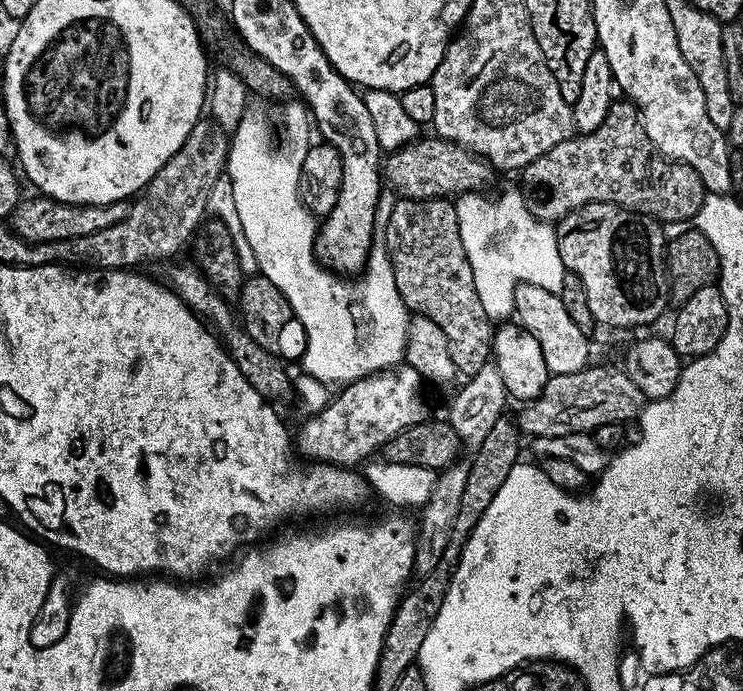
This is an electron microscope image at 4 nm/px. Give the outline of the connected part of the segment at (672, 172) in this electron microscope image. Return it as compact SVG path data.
M620 98L612 103L606 114L606 122L602 122L598 130L573 134L558 142L558 146L546 150L546 154L525 166L522 176L522 191L528 208L536 219L545 222L559 221L560 217L587 204L619 204L622 208L649 216L665 225L680 224L683 220L695 221L698 210L706 204L706 189L698 170L694 170L689 164L673 162L657 152L646 134L640 111L627 98Z

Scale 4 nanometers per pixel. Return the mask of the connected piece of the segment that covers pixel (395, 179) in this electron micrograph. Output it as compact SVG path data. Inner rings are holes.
M417 138L413 144L408 144L397 152L387 153L382 164L382 176L397 192L400 198L408 197L414 200L430 199L432 197L452 198L465 192L480 192L492 180L494 169L482 156L477 156L461 144L449 140Z

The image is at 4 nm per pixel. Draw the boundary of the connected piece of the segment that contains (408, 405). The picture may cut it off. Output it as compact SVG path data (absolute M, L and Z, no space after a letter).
M397 366L382 372L375 372L372 376L363 376L361 380L354 380L345 385L325 408L316 415L309 415L301 426L300 433L295 433L294 444L301 457L321 464L334 464L338 468L355 469L356 464L363 462L367 456L377 455L390 438L394 438L402 430L422 423L429 419L428 400L424 397L425 385L419 374L407 366Z

